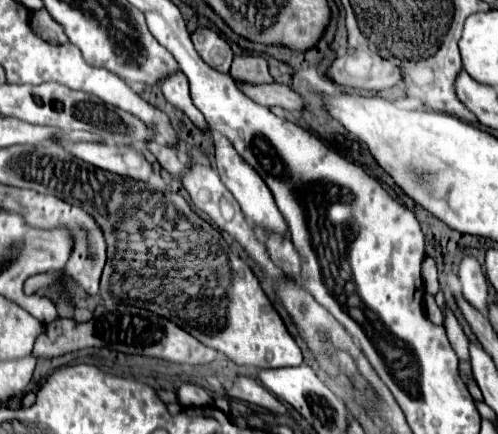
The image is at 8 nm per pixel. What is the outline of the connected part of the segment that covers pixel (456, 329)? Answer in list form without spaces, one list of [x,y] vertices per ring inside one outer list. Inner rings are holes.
[[[444,305],[444,315],[446,315],[444,327],[446,327],[448,339],[450,339],[450,343],[454,345],[456,355],[460,357],[460,373],[462,373],[462,379],[464,379],[464,383],[468,385],[468,389],[470,389],[470,393],[472,393],[472,397],[474,397],[474,401],[482,401],[482,393],[480,393],[478,385],[476,385],[476,383],[470,379],[468,339],[466,339],[464,331],[462,331],[462,327],[460,327],[460,323],[458,323],[458,319],[456,319],[456,315],[454,315],[454,311],[452,311],[448,305]]]

